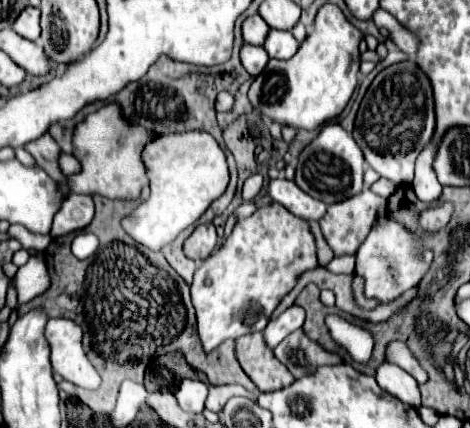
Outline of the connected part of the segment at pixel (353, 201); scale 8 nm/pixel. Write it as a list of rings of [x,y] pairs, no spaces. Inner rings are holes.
[[[368,188],[362,190],[360,194],[356,194],[350,200],[332,204],[328,208],[328,216],[324,216],[324,220],[320,220],[320,226],[322,226],[324,238],[330,244],[330,248],[334,250],[334,254],[336,256],[340,256],[340,254],[354,254],[358,250],[358,246],[362,244],[364,236],[368,236],[372,224],[378,218],[378,212],[384,212],[386,206],[388,206],[388,200],[378,196],[376,192],[372,192]]]

